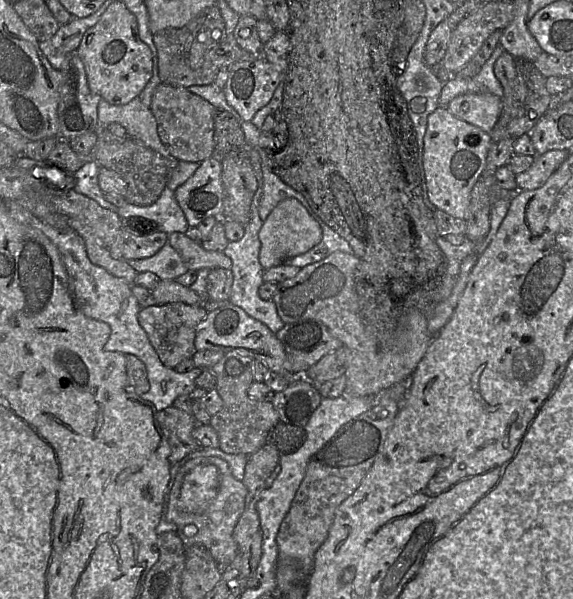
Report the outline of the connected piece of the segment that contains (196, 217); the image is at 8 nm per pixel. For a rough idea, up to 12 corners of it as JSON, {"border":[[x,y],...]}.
{"border":[[219,156],[175,190],[189,227],[222,218]]}

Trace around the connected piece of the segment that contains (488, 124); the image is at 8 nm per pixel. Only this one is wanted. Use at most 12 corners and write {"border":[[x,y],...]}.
{"border":[[465,93],[445,107],[490,135],[503,101],[490,93]]}

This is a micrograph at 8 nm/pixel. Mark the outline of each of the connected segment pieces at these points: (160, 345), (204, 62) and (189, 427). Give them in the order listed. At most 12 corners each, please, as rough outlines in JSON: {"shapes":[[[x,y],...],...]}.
{"shapes":[[[156,304],[138,321],[169,368],[195,352],[203,305]],[[217,4],[153,34],[161,83],[213,84],[224,43]],[[169,406],[158,422],[170,445],[171,464],[202,447],[192,436],[191,413]]]}

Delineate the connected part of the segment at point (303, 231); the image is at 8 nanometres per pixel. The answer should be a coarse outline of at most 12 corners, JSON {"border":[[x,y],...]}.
{"border":[[297,199],[263,221],[263,269],[280,266],[321,241],[320,224]]}

